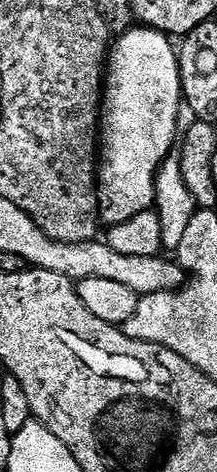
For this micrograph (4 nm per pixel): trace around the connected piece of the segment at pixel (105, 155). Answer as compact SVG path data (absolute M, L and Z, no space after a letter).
M145 25L135 26L133 29L119 34L113 40L112 46L108 52L106 69L104 72L104 94L100 104L100 162L98 165L98 213L101 222L106 225L113 225L120 221L128 221L128 217L136 217L136 213L144 213L154 207L154 182L158 180L158 170L162 168L162 163L171 158L172 152L176 147L176 136L178 131L178 109L182 109L184 100L182 98L182 78L178 68L178 51L172 44L171 36L162 34L152 27Z

